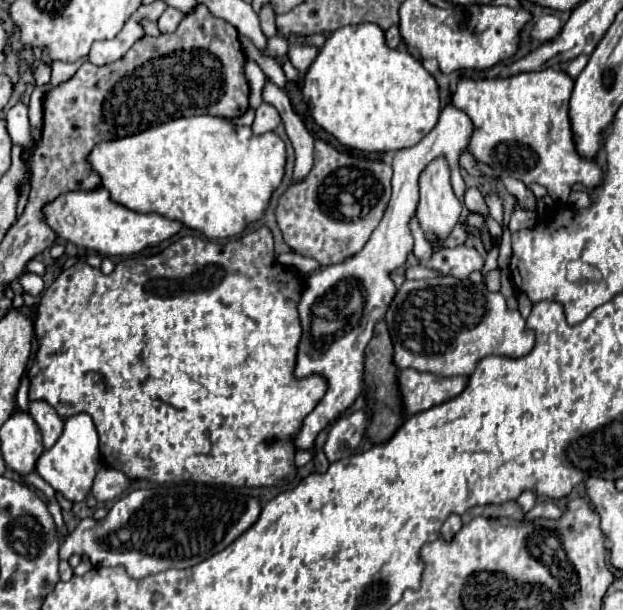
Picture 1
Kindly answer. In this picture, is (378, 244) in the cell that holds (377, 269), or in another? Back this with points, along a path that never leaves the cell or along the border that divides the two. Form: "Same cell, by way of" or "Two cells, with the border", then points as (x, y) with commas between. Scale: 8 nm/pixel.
Same cell, by way of (382, 257)

